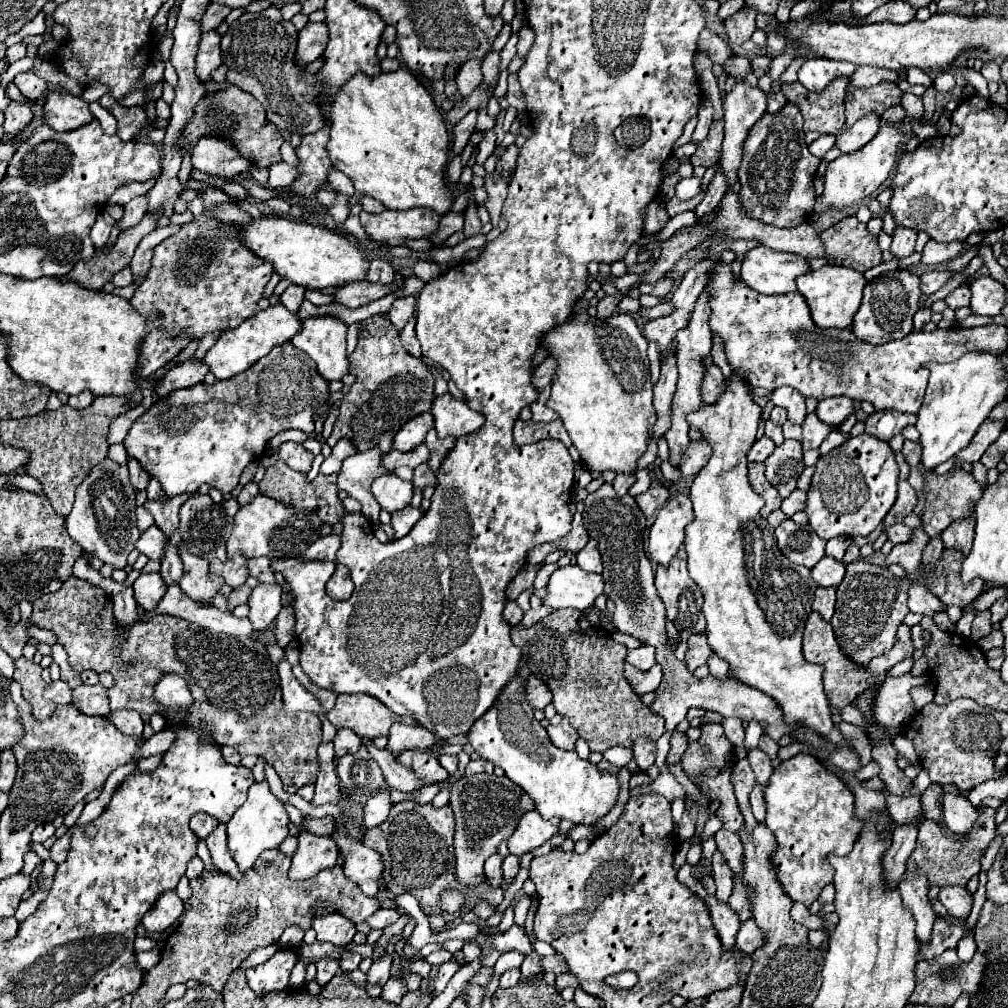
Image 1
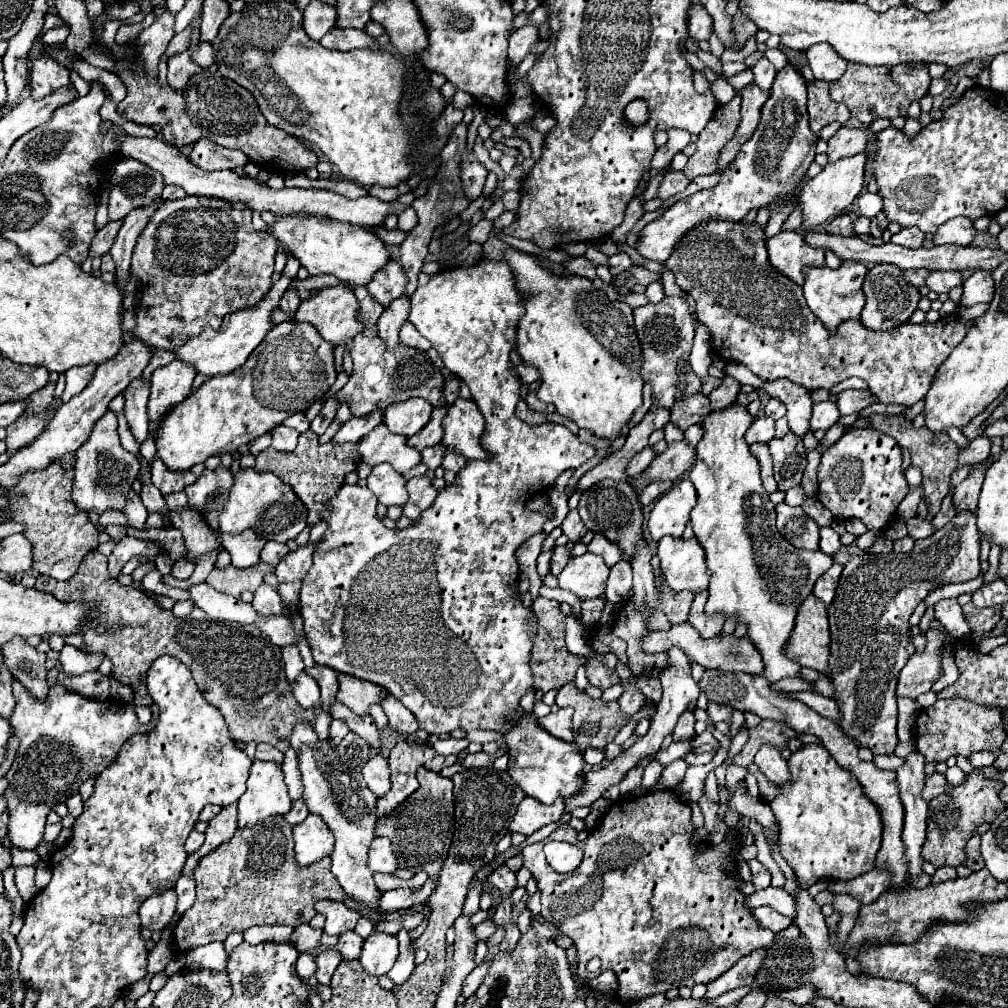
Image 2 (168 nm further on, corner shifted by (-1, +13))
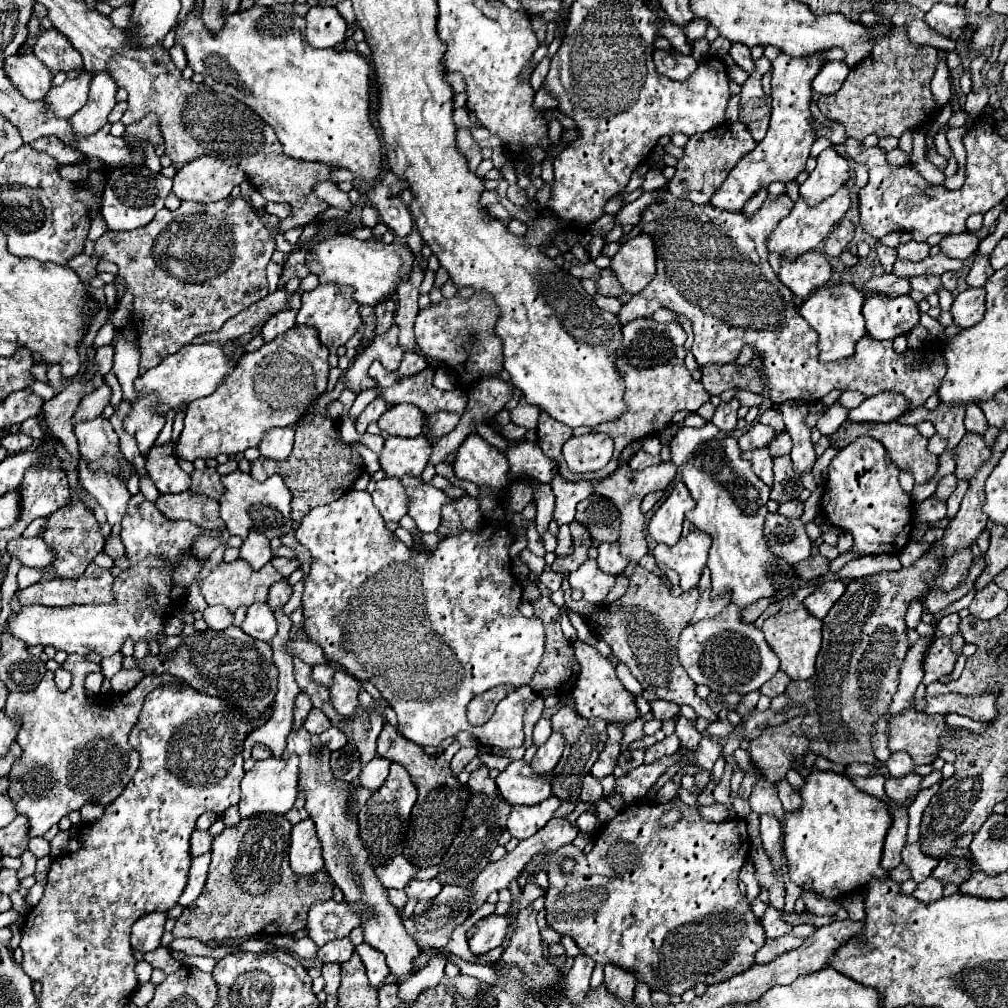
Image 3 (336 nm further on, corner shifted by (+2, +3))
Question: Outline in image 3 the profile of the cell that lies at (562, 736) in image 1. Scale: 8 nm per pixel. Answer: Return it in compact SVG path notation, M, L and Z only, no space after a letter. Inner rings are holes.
M552 733L550 739L538 747L538 753L534 755L530 767L536 775L546 775L554 769L554 765L560 761L560 755L562 755L562 749L564 749L564 737L562 735L556 735Z

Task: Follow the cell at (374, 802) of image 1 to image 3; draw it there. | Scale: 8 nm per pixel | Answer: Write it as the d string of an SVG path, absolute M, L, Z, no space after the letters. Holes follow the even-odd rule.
M374 757L360 773L360 781L364 783L364 787L368 787L370 791L376 791L386 781L390 763L392 761L386 757Z

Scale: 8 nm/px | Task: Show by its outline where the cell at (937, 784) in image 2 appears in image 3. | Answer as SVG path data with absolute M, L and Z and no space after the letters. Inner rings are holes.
M908 773L904 777L886 777L884 791L892 801L908 805L910 797L914 797L920 791L920 781L922 777L916 773Z

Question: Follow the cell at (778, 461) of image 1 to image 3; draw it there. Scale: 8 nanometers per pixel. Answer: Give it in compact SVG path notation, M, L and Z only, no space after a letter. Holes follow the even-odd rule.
M788 455L776 457L774 459L774 485L772 485L772 493L770 499L784 503L784 501L792 501L798 499L800 491L804 489L800 475L796 475L796 471L792 469L792 461Z

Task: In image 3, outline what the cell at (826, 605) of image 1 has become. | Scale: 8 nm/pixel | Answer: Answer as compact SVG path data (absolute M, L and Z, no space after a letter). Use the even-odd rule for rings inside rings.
M826 581L822 583L812 595L804 599L804 607L818 619L824 619L826 613L832 609L832 605L842 597L846 591L846 585L842 581Z

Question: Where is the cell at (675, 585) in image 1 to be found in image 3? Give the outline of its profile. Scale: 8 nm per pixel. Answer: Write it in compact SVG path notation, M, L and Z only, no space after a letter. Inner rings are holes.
M694 529L688 537L682 537L674 547L668 547L664 543L656 545L654 557L656 561L662 561L666 567L674 569L680 575L680 587L682 591L690 591L698 585L700 573L708 559L708 547L710 537L704 535L704 531Z

